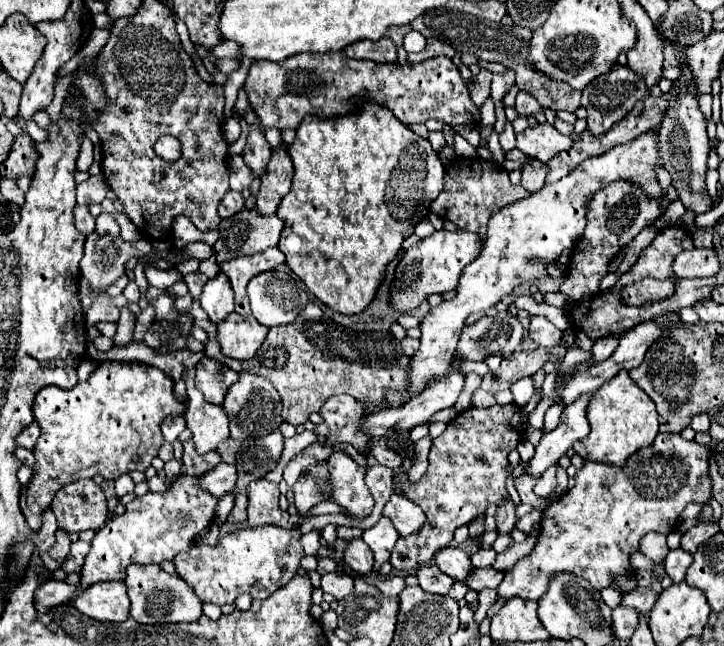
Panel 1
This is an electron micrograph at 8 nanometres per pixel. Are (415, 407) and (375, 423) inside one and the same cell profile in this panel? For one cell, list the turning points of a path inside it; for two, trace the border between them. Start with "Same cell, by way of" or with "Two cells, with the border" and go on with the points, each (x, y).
Same cell, by way of (397, 414)

